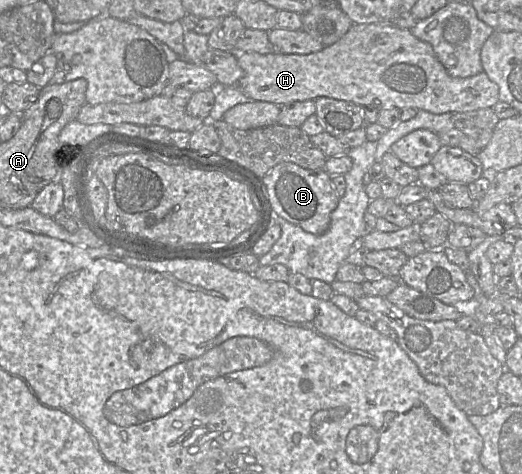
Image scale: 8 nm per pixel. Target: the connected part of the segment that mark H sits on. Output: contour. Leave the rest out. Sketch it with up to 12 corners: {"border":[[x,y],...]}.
{"border":[[353,23],[309,54],[240,52],[236,86],[278,106],[329,97],[444,114],[492,108],[484,71]]}

